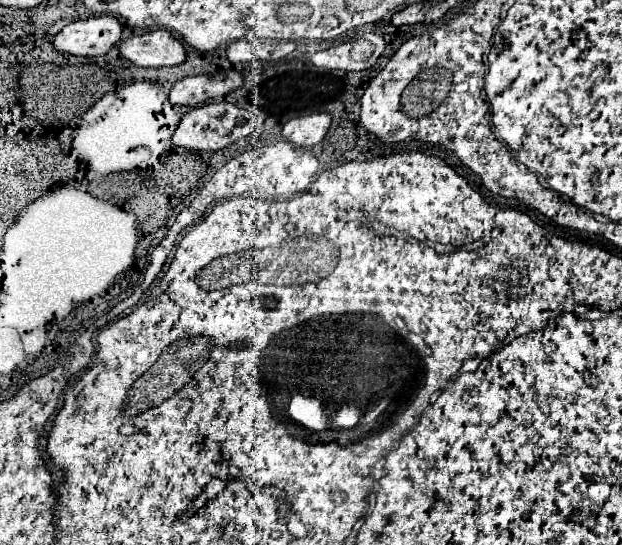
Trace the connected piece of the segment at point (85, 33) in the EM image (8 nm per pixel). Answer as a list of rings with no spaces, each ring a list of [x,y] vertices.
[[[91,17],[65,25],[53,39],[59,53],[77,57],[105,55],[121,39],[121,25],[115,17]]]

